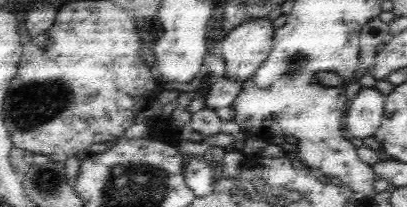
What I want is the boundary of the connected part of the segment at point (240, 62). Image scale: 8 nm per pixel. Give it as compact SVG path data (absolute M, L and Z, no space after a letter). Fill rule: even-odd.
M269 17L245 20L224 36L221 56L225 59L225 73L231 78L247 80L263 64L273 50L276 30Z

